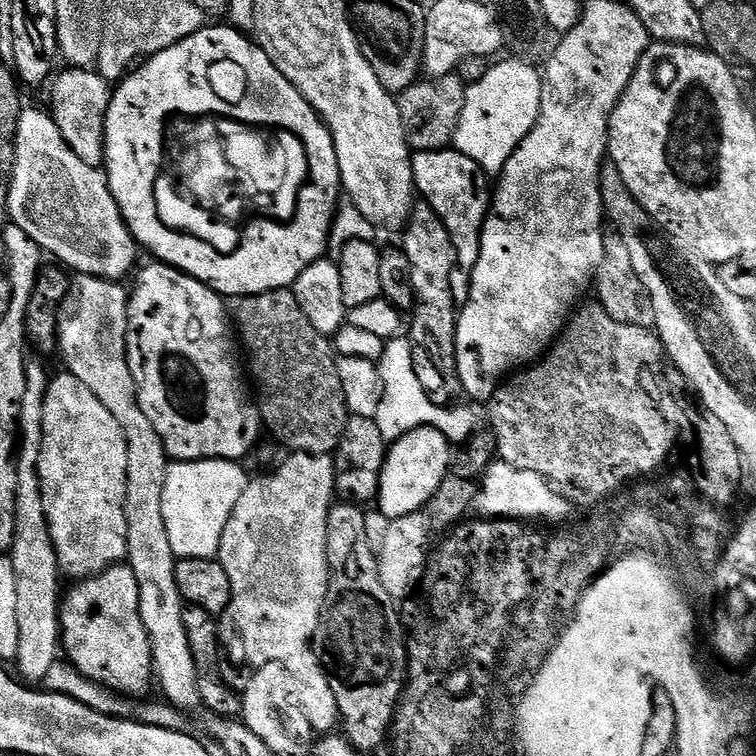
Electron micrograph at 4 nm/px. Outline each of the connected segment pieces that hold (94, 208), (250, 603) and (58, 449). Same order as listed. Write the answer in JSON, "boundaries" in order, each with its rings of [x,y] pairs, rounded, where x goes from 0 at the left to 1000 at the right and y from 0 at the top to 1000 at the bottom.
{"boundaries":[[[[33,142],[28,147],[26,155],[21,161],[21,181],[19,184],[19,200],[16,204],[16,216],[13,218],[13,247],[11,251],[11,283],[15,295],[22,296],[29,304],[34,304],[34,310],[40,310],[40,315],[60,335],[63,333],[69,339],[75,339],[81,344],[81,351],[91,349],[101,358],[101,362],[114,365],[132,365],[138,370],[163,372],[164,364],[179,356],[180,333],[183,335],[183,324],[175,316],[175,306],[169,302],[169,296],[164,291],[163,283],[159,282],[156,267],[151,262],[151,257],[143,245],[143,234],[132,222],[124,220],[114,220],[114,214],[108,214],[108,209],[103,209],[103,204],[98,204],[98,198],[93,198],[93,193],[87,193],[87,183],[82,183],[82,177],[77,172],[74,163],[69,160],[67,152],[62,147],[52,148],[48,143]]],[[[386,598],[382,608],[372,616],[366,624],[356,623],[353,627],[345,627],[335,634],[325,644],[320,659],[315,659],[315,669],[310,669],[310,680],[304,680],[304,690],[299,690],[299,701],[294,706],[291,718],[291,734],[288,742],[299,754],[299,762],[303,765],[304,786],[303,799],[295,811],[288,815],[288,845],[294,853],[295,861],[306,872],[316,878],[327,878],[335,885],[344,884],[348,878],[370,878],[381,888],[385,903],[389,906],[389,925],[397,933],[399,944],[405,944],[405,955],[410,955],[414,970],[434,971],[446,962],[450,952],[450,940],[446,937],[446,929],[442,923],[442,913],[437,913],[437,899],[429,882],[423,880],[423,873],[418,869],[418,858],[414,848],[418,844],[418,829],[423,808],[431,791],[434,779],[434,735],[431,734],[431,685],[434,676],[442,665],[442,652],[444,648],[444,616],[439,603],[411,603],[403,598]]],[[[81,495],[81,497],[70,496],[63,504],[63,515],[58,521],[56,533],[52,536],[53,546],[53,567],[56,569],[56,595],[50,606],[50,632],[53,634],[53,652],[56,653],[56,669],[61,677],[61,690],[66,701],[66,712],[69,713],[74,738],[79,745],[81,758],[86,763],[97,762],[97,769],[104,770],[115,767],[118,762],[130,762],[142,751],[151,746],[160,745],[169,733],[169,708],[167,706],[167,675],[164,665],[167,664],[167,638],[169,628],[167,627],[167,579],[161,574],[161,569],[156,563],[156,558],[151,558],[151,550],[146,548],[146,542],[140,542],[140,537],[135,537],[135,532],[130,532],[130,526],[124,526],[123,519],[108,511],[108,505],[103,505],[103,500]]]]}

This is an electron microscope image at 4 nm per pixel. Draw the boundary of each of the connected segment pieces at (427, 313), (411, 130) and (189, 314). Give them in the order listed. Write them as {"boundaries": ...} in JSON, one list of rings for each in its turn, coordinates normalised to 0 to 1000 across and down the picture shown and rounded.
{"boundaries":[[[[546,269],[545,280],[532,303],[532,332],[542,341],[542,373],[550,396],[544,409],[545,440],[542,448],[552,462],[566,470],[571,487],[587,503],[603,503],[603,421],[606,397],[598,393],[598,354],[603,332],[590,299],[574,283],[567,270]]],[[[607,99],[585,101],[581,103],[561,103],[544,111],[536,122],[528,123],[526,136],[534,176],[540,184],[541,197],[552,201],[581,201],[599,189],[606,156],[614,139],[614,118],[616,111]]],[[[201,347],[201,351],[197,354],[187,353],[184,356],[185,366],[180,370],[180,377],[173,377],[172,390],[169,393],[169,483],[172,484],[172,495],[175,496],[175,503],[180,508],[180,534],[188,542],[188,548],[193,552],[193,554],[198,558],[198,563],[202,569],[209,574],[209,579],[217,587],[218,595],[222,597],[224,604],[229,610],[242,611],[245,608],[311,608],[313,611],[321,610],[323,602],[327,598],[335,597],[340,591],[339,587],[339,575],[345,575],[347,562],[341,554],[340,541],[336,538],[335,530],[331,528],[329,520],[328,524],[323,520],[323,503],[317,499],[317,487],[320,492],[320,481],[312,478],[312,460],[315,466],[315,455],[310,448],[308,435],[304,433],[304,413],[296,409],[298,398],[294,396],[291,388],[283,385],[280,381],[275,381],[267,373],[262,373],[254,365],[247,365],[243,360],[237,360],[233,354],[229,354],[226,349],[213,349],[210,347]]]]}

